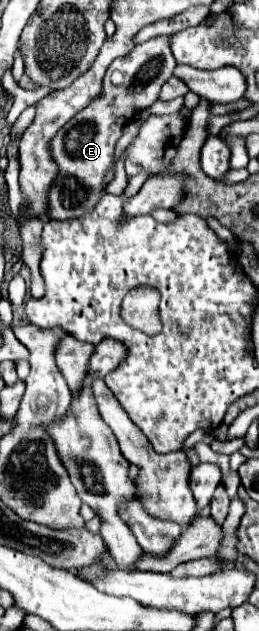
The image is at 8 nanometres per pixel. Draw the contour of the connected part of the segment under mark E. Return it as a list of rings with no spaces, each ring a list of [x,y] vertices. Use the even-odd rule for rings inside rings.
[[[154,37],[142,45],[136,45],[126,57],[120,57],[112,61],[108,67],[104,81],[102,81],[102,93],[96,97],[86,109],[76,113],[56,135],[54,141],[50,141],[50,153],[54,157],[54,163],[58,165],[58,179],[54,179],[54,185],[50,185],[50,213],[46,213],[48,219],[72,219],[80,217],[86,211],[90,211],[100,197],[104,195],[104,173],[112,165],[112,155],[114,155],[114,145],[122,135],[122,127],[138,115],[142,109],[150,107],[160,93],[160,87],[172,77],[174,71],[174,55],[170,51],[170,37]]]

